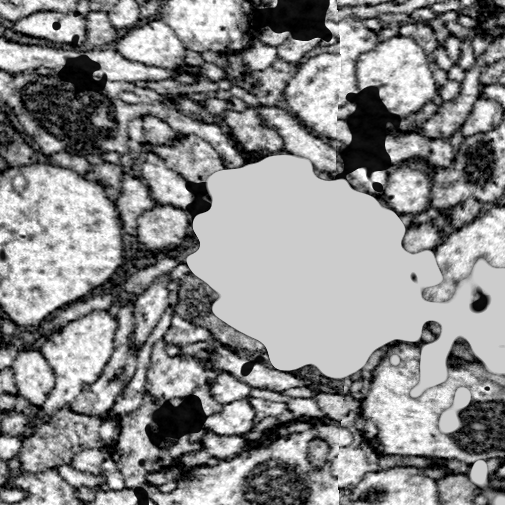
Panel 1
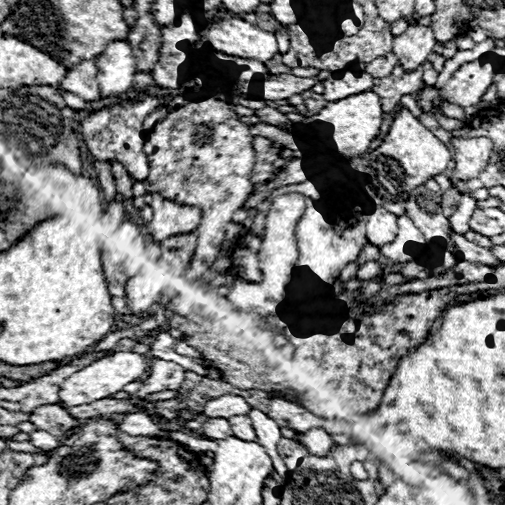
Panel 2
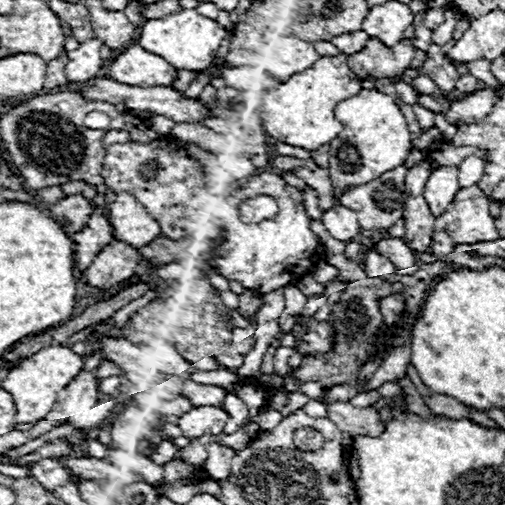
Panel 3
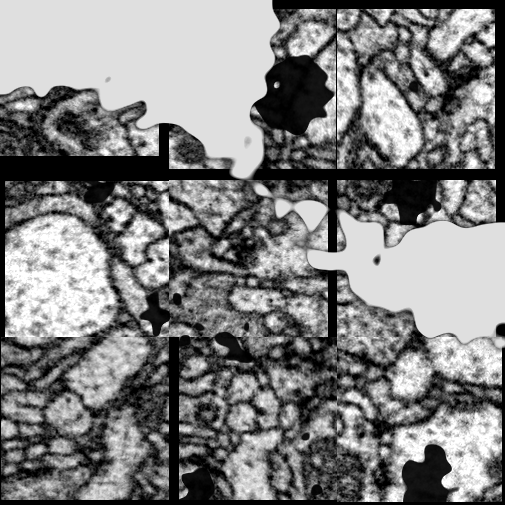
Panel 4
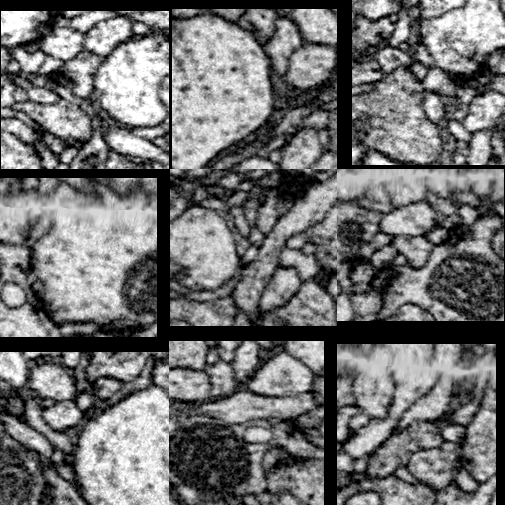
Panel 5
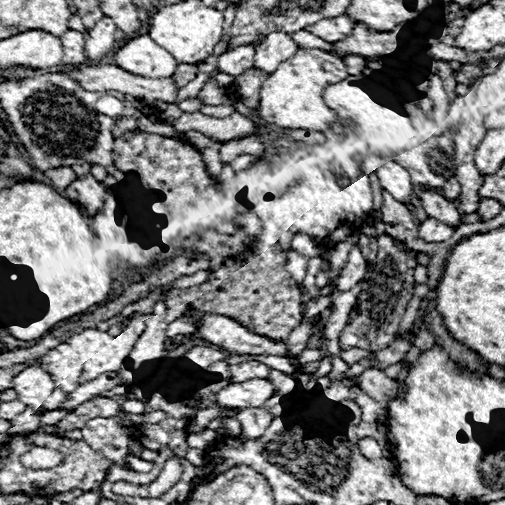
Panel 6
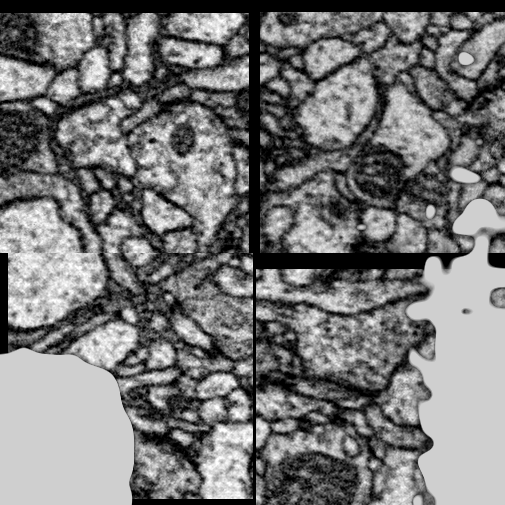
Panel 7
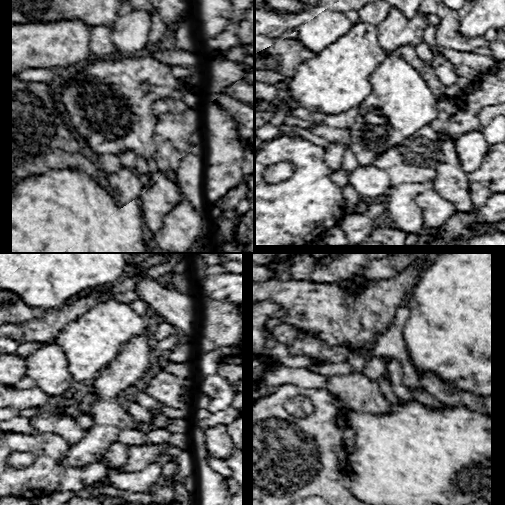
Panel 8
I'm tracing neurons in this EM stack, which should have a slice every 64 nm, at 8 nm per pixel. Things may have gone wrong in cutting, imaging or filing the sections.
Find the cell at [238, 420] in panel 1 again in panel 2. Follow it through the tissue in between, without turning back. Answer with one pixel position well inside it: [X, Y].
[217, 429]

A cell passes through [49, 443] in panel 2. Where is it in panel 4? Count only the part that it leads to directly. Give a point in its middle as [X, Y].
[65, 447]

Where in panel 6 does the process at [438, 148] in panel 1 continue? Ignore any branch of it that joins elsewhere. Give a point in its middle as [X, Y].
[451, 190]

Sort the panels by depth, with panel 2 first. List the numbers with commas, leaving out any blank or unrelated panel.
2, 7, 4, 8, 3, 6, 5, 1

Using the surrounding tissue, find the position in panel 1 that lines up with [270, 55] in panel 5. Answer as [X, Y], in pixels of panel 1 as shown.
[117, 217]

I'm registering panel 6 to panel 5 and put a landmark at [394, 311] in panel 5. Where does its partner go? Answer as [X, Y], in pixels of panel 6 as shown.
[224, 474]

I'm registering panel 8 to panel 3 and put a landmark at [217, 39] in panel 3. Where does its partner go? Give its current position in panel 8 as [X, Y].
[223, 12]

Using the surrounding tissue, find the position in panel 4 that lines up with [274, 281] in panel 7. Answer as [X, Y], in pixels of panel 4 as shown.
[278, 274]

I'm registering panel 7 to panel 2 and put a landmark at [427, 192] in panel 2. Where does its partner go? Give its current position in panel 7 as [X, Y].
[429, 183]

